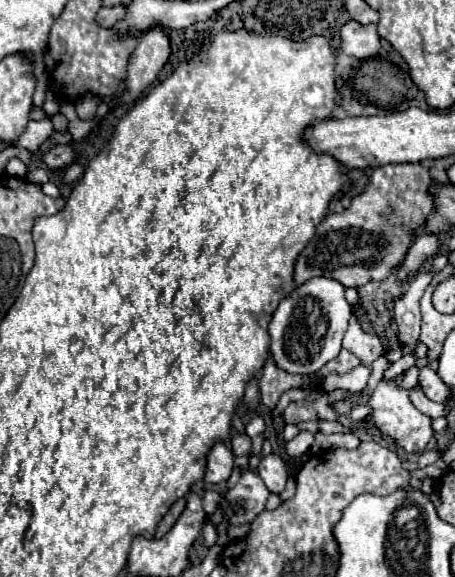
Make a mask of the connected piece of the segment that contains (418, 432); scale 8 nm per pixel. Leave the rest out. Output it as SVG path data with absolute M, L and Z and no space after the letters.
M397 380L393 382L379 382L379 386L375 388L375 392L369 396L369 406L373 408L371 418L375 420L375 424L389 436L393 436L393 440L407 452L407 454L421 454L425 450L425 446L429 444L429 440L433 438L433 430L431 430L431 418L427 418L425 414L421 414L409 400L409 392L407 390L399 390L397 388Z

